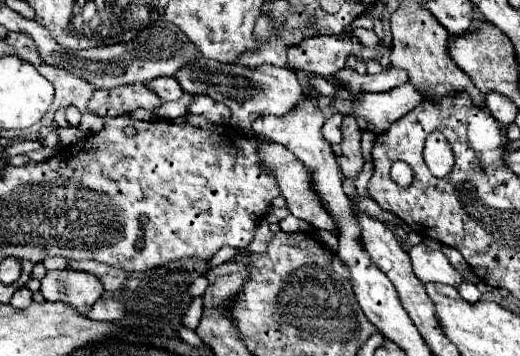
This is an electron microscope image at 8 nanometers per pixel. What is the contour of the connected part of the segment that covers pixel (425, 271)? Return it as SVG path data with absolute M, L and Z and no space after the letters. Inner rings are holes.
M418 243L408 251L408 255L412 259L416 277L422 281L438 281L438 283L446 283L454 287L460 281L464 281L462 275L450 265L450 261L446 259L442 251L432 251L424 243Z

